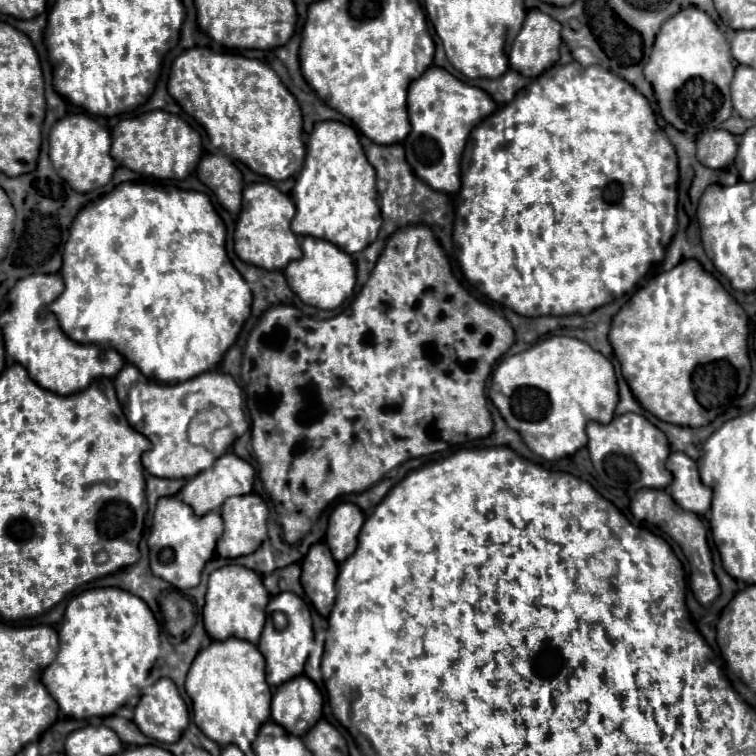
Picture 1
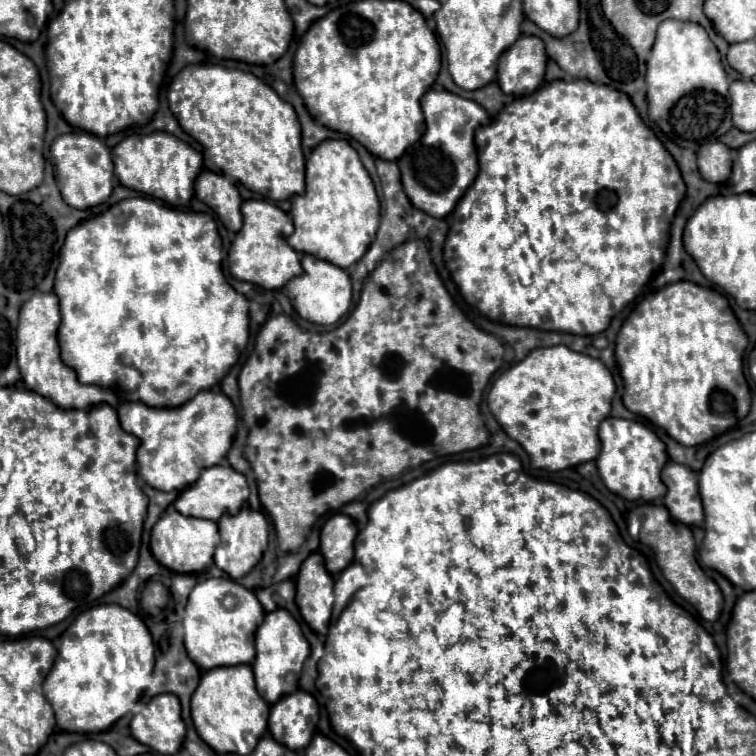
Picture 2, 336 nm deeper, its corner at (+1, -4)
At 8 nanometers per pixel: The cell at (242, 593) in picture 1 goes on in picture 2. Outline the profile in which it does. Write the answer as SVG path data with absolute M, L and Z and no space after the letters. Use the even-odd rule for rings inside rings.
M226 577L200 581L192 589L184 609L182 631L186 651L202 671L222 665L240 665L240 663L250 665L256 655L254 631L262 623L262 619L264 609L252 589L246 589Z

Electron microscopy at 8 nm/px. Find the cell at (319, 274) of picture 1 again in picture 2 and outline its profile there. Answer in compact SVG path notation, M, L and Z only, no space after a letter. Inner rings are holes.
M314 255L302 257L302 269L304 269L304 273L290 279L286 283L286 287L282 289L288 295L288 299L292 301L298 315L302 319L308 319L318 325L332 325L332 323L340 321L348 313L350 303L352 303L352 283L350 283L348 273Z

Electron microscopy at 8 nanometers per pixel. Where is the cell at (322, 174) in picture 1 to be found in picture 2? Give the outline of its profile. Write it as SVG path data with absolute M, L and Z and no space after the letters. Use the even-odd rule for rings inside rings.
M326 139L314 147L306 161L306 193L294 195L290 201L294 233L288 243L298 253L308 253L346 269L362 259L376 237L380 201L368 171L346 139Z

